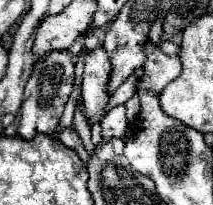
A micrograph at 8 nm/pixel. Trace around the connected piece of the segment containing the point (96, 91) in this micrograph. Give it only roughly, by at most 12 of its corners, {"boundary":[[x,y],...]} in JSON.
{"boundary":[[104,48],[84,56],[82,100],[90,124],[104,118],[110,60]]}

